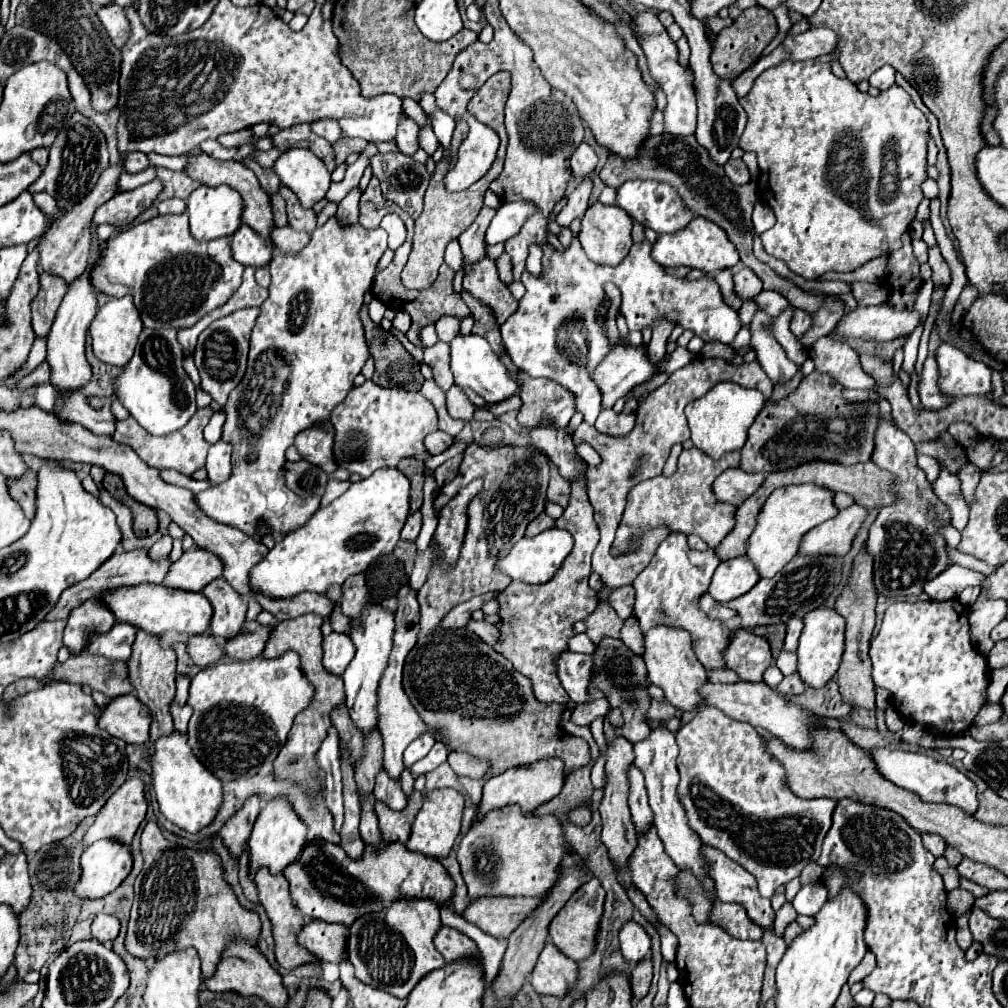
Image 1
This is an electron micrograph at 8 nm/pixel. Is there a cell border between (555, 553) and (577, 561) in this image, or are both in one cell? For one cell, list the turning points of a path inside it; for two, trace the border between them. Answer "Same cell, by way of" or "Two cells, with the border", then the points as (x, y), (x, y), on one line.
Two cells, with the border (510, 580), (540, 585), (547, 584), (550, 580), (554, 579), (556, 572), (562, 567), (564, 560), (566, 560), (574, 547), (572, 535), (555, 525)

